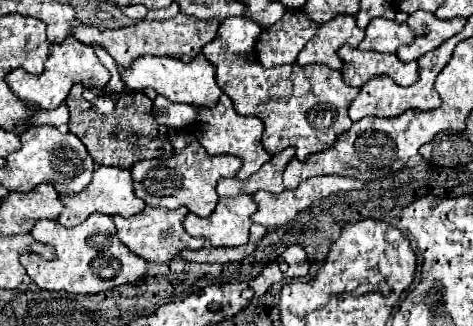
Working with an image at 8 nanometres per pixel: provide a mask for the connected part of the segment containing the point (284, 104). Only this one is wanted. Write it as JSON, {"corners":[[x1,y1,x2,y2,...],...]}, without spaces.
{"corners":[[228,17,202,53,216,67,216,83,228,93,234,109,240,115,254,115,264,121,266,133,262,135,262,145,266,151,274,155,286,147,294,147,296,157,306,161,310,155,332,147,338,135,352,125,348,107,360,89,346,85,342,73,328,67,298,67,294,63,266,69,260,63,254,63,246,57,246,51,254,51,258,31,262,31,262,27,250,19]]}

